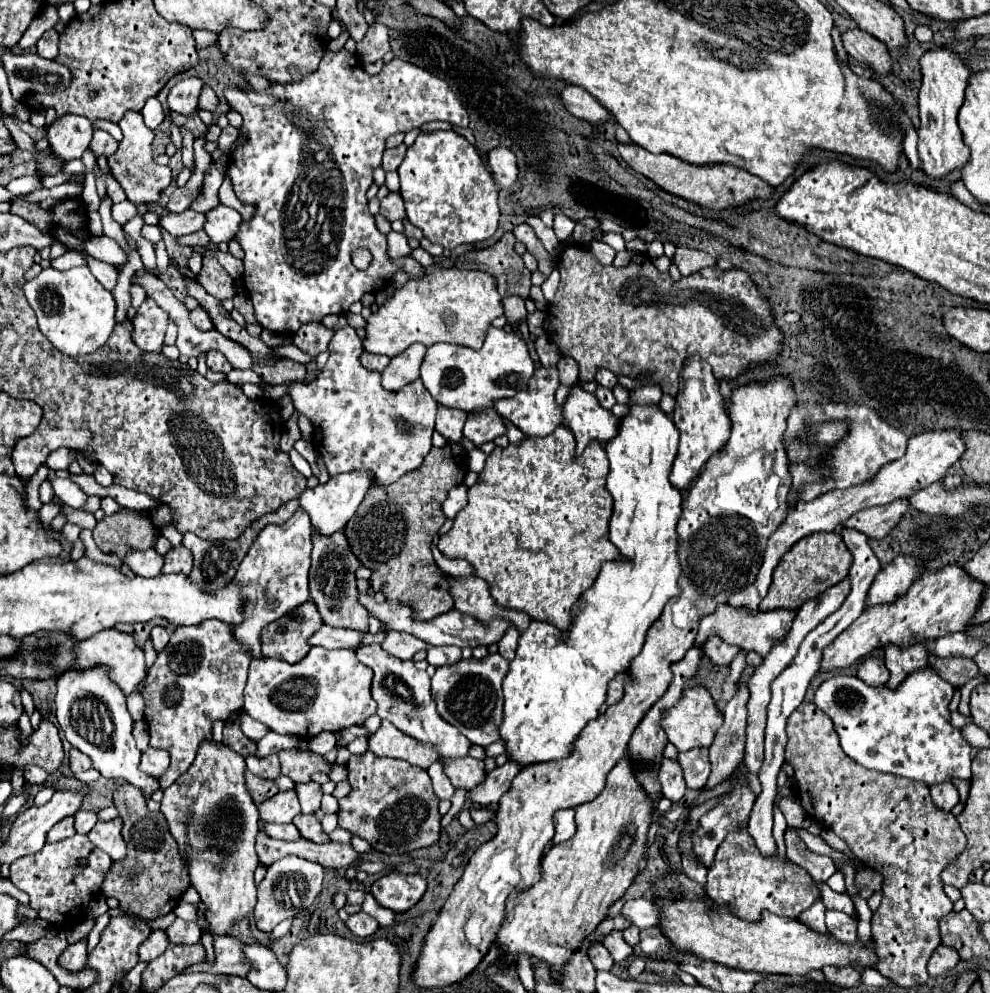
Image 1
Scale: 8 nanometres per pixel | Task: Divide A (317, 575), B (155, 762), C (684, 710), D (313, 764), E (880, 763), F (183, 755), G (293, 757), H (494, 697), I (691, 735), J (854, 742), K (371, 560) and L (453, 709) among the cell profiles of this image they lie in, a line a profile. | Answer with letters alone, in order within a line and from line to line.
A
B
C I
D G
E J
F
H L
K

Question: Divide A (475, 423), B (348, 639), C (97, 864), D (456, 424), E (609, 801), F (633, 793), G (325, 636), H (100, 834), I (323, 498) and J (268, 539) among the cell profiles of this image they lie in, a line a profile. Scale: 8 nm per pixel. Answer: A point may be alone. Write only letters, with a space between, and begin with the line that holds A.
A
B G
C
D
E F
H
I
J

